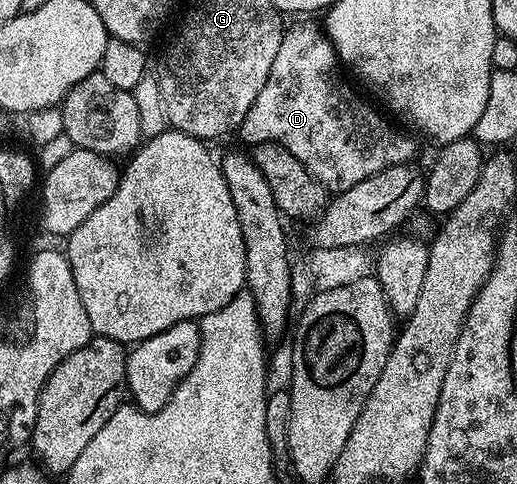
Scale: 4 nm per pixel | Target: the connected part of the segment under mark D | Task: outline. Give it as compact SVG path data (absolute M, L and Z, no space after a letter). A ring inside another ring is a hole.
M301 20L298 26L293 26L284 31L281 35L281 43L279 44L279 52L275 52L275 64L271 64L271 72L267 76L267 84L263 84L263 88L259 92L259 96L255 96L255 104L247 112L247 116L241 122L239 127L239 135L245 142L251 142L250 144L258 144L263 142L277 142L286 146L292 156L295 156L296 160L302 162L306 166L307 172L311 173L325 186L329 192L340 192L351 188L355 184L359 184L363 180L367 180L367 176L375 176L379 172L383 172L387 168L392 166L404 166L412 163L413 159L413 142L405 134L400 134L383 115L377 110L372 110L347 83L341 79L341 74L337 71L339 67L339 59L333 43L329 40L329 35L325 33L324 29L320 25L312 26L312 21Z

